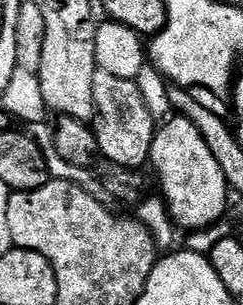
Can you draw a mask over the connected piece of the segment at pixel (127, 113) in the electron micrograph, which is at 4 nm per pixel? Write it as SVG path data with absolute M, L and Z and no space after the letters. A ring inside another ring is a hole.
M96 68L93 75L93 99L95 100L95 119L93 128L95 138L99 144L99 152L104 158L113 163L119 163L121 167L130 169L143 169L151 160L151 144L157 132L157 120L151 114L143 93L138 89L138 84L129 79L117 79L117 75L109 75L109 71L101 71Z

